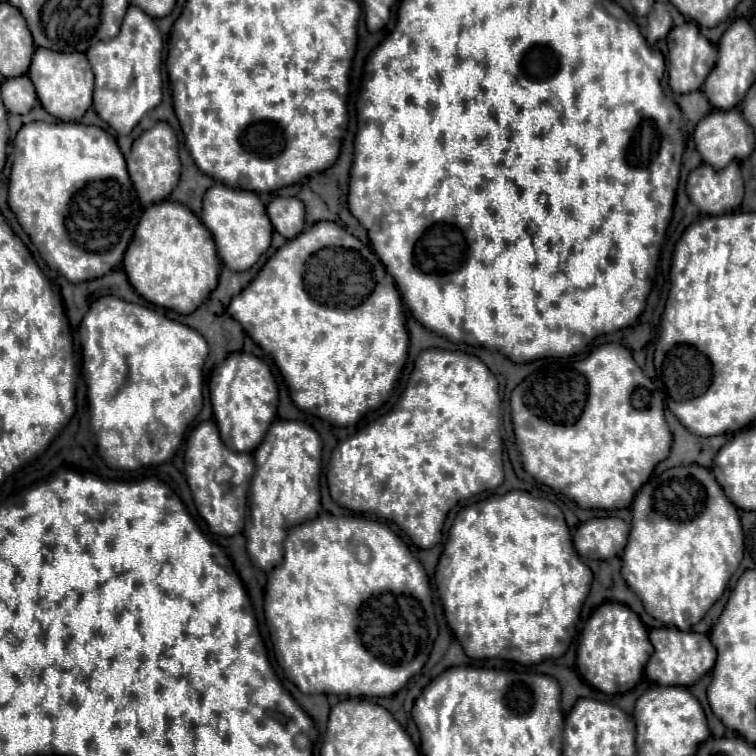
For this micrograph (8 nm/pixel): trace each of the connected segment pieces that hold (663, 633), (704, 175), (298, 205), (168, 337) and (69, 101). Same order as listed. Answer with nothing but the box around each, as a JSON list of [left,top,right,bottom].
[[646,626,716,687],[686,163,744,215],[268,197,304,239],[82,295,208,469],[28,47,94,121]]

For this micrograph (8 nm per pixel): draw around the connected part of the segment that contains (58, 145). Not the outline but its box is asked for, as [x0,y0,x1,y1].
[8,122,142,283]

